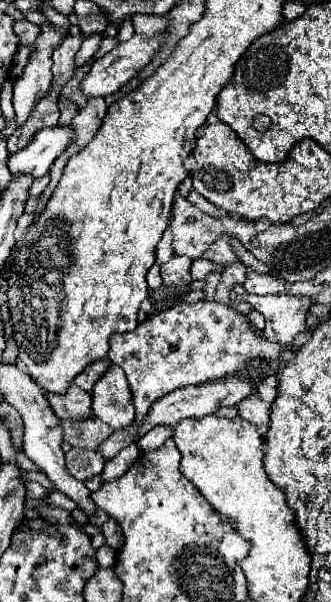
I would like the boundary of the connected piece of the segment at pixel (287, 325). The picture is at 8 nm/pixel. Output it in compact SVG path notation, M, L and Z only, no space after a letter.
M243 293L241 297L265 317L263 337L267 341L293 349L295 337L305 331L305 315L311 307L311 301L301 301L299 297L289 295Z

